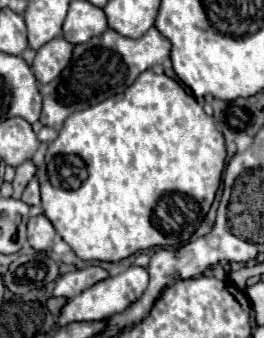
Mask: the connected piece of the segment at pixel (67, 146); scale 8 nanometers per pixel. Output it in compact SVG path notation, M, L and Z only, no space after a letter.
M148 69L124 93L108 97L102 103L88 107L84 111L76 111L66 119L64 127L60 129L58 139L48 145L46 183L40 185L42 211L52 221L56 233L72 247L72 251L80 259L86 259L86 261L120 261L120 259L126 259L126 257L130 257L138 251L150 249L150 247L176 249L176 247L182 247L184 243L188 243L190 237L194 235L194 231L198 229L198 225L204 221L204 217L214 201L214 195L220 187L224 159L226 159L226 145L224 145L222 133L214 125L214 119L204 113L204 109L196 103L196 99L178 81L166 77L164 73L154 73L152 69Z

